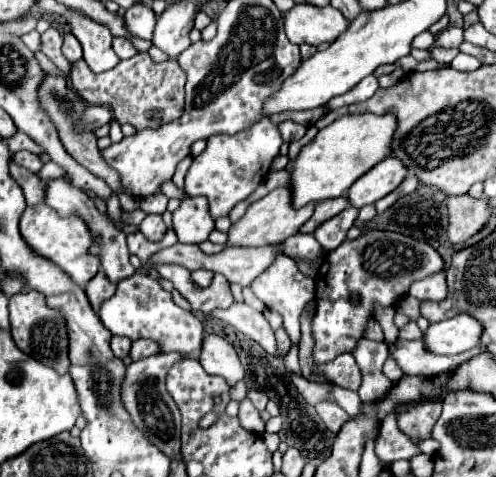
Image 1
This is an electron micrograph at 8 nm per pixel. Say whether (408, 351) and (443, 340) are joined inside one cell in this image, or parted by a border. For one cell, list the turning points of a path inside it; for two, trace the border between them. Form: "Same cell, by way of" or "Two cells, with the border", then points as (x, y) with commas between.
Two cells, with the border (422, 339), (424, 349), (427, 349), (428, 353), (436, 354), (437, 356), (455, 357), (479, 346)

